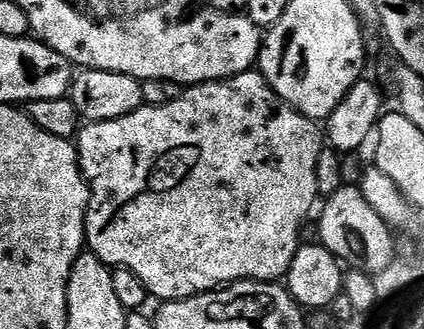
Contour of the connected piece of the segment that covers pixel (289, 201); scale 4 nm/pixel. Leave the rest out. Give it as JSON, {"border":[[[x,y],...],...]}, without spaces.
{"border":[[[256,69],[249,70],[245,74],[240,74],[234,78],[227,78],[224,82],[204,82],[202,86],[190,86],[182,89],[175,100],[171,100],[162,106],[141,106],[135,112],[123,116],[119,120],[107,120],[106,122],[91,122],[80,127],[75,139],[77,148],[77,161],[81,164],[81,175],[89,183],[89,207],[85,213],[85,241],[88,249],[101,262],[110,268],[124,268],[130,270],[143,284],[146,295],[161,298],[162,303],[182,302],[184,298],[193,298],[197,294],[207,294],[210,290],[220,290],[226,286],[231,286],[235,282],[277,282],[288,275],[291,268],[291,260],[297,254],[298,246],[302,245],[301,225],[305,222],[305,217],[313,210],[313,201],[319,198],[317,193],[317,181],[315,180],[315,168],[323,149],[323,134],[318,123],[312,118],[305,118],[297,110],[293,110],[286,102],[282,102],[277,97],[277,93],[270,88],[267,80]]]}

